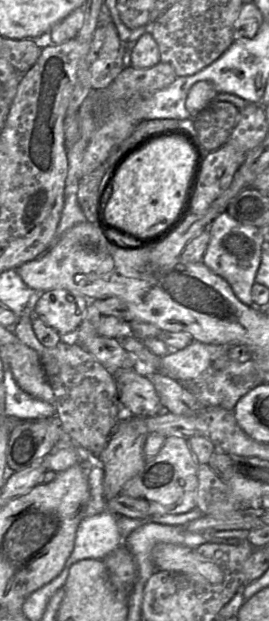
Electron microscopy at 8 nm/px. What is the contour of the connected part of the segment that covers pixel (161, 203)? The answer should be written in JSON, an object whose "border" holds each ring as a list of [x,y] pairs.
{"border":[[[177,133],[153,139],[120,168],[105,207],[106,220],[141,236],[166,228],[185,204],[196,160],[196,149],[185,134]]]}

